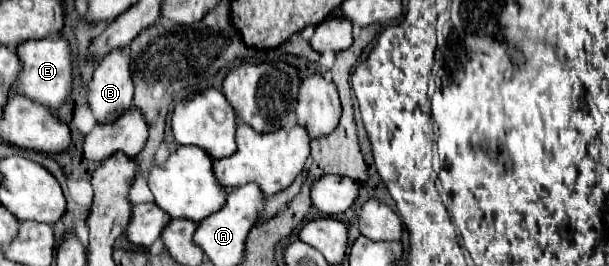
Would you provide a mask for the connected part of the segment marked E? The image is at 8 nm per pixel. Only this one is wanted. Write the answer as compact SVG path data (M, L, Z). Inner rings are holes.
M48 36L40 40L26 40L18 46L18 56L22 56L22 76L18 80L18 94L30 96L30 100L38 100L52 110L58 110L64 102L72 98L74 86L74 70L72 70L72 52L70 44L62 36Z

